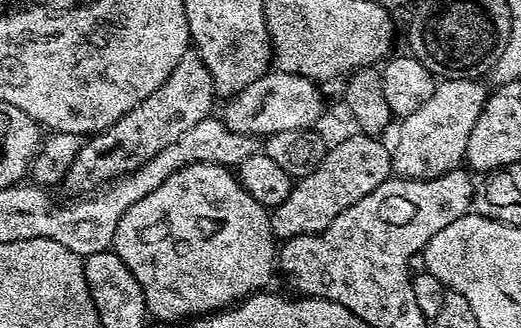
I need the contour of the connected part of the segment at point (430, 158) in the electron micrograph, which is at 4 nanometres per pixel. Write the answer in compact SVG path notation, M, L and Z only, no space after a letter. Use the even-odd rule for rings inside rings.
M479 79L440 80L429 100L418 111L413 111L413 115L400 120L401 140L391 155L391 163L398 176L428 181L464 164L469 131L473 131L473 123L477 123L477 115L481 115L487 102L489 89L483 83Z

